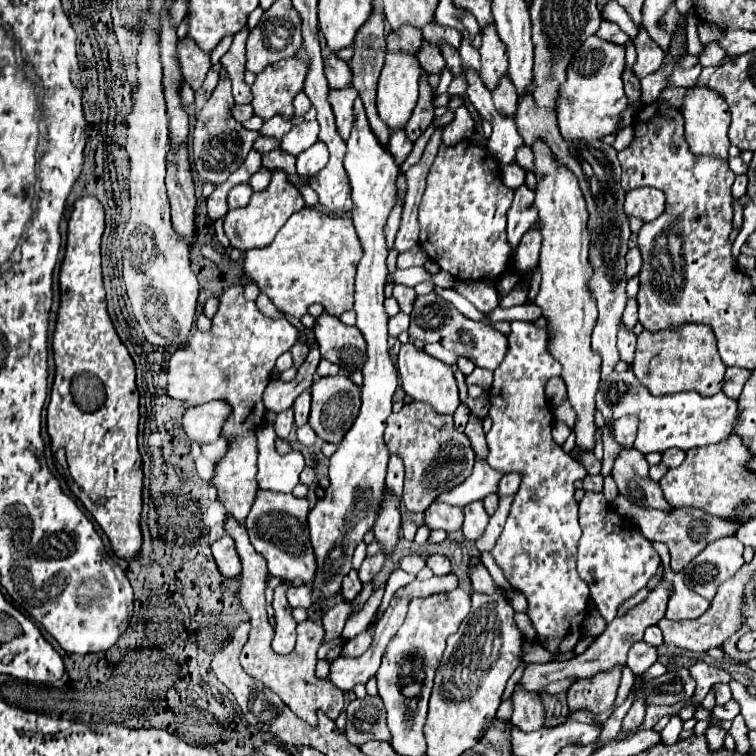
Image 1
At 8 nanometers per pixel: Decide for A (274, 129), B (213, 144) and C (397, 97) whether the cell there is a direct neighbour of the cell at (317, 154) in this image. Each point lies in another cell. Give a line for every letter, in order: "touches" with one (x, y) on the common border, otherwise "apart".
A: apart
B: apart
C: apart

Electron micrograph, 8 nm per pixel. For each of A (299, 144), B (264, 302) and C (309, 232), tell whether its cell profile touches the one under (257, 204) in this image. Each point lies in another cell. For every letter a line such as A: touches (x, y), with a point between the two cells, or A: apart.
A: apart
B: apart
C: touches (276, 233)

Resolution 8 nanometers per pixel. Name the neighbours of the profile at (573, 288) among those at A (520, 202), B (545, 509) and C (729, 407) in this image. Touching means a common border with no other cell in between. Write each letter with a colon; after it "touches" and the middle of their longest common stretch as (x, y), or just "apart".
A: touches (535, 207)
B: touches (551, 352)
C: touches (595, 396)

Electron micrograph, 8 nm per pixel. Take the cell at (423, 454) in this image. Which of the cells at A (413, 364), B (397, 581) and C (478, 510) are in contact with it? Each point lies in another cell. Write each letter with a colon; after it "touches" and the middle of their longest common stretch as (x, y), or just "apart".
A: touches (432, 408)
B: apart
C: apart

